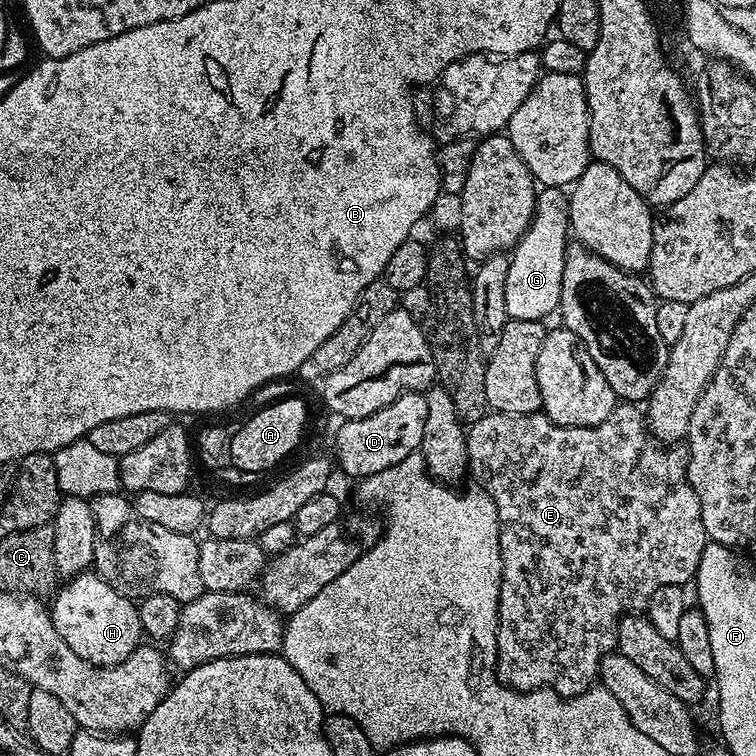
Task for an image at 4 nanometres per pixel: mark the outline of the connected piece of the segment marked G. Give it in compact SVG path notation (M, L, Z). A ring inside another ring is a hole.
M541 187L526 234L511 249L506 274L506 310L513 320L544 320L560 307L562 266L570 243L569 193L563 188Z

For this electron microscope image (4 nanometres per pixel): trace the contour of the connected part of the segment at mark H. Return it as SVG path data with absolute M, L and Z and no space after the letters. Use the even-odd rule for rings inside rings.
M92 570L71 577L65 584L68 585L51 597L50 611L58 634L62 634L62 642L66 642L78 658L100 668L109 668L122 663L134 649L140 647L140 609L129 597L111 588Z

